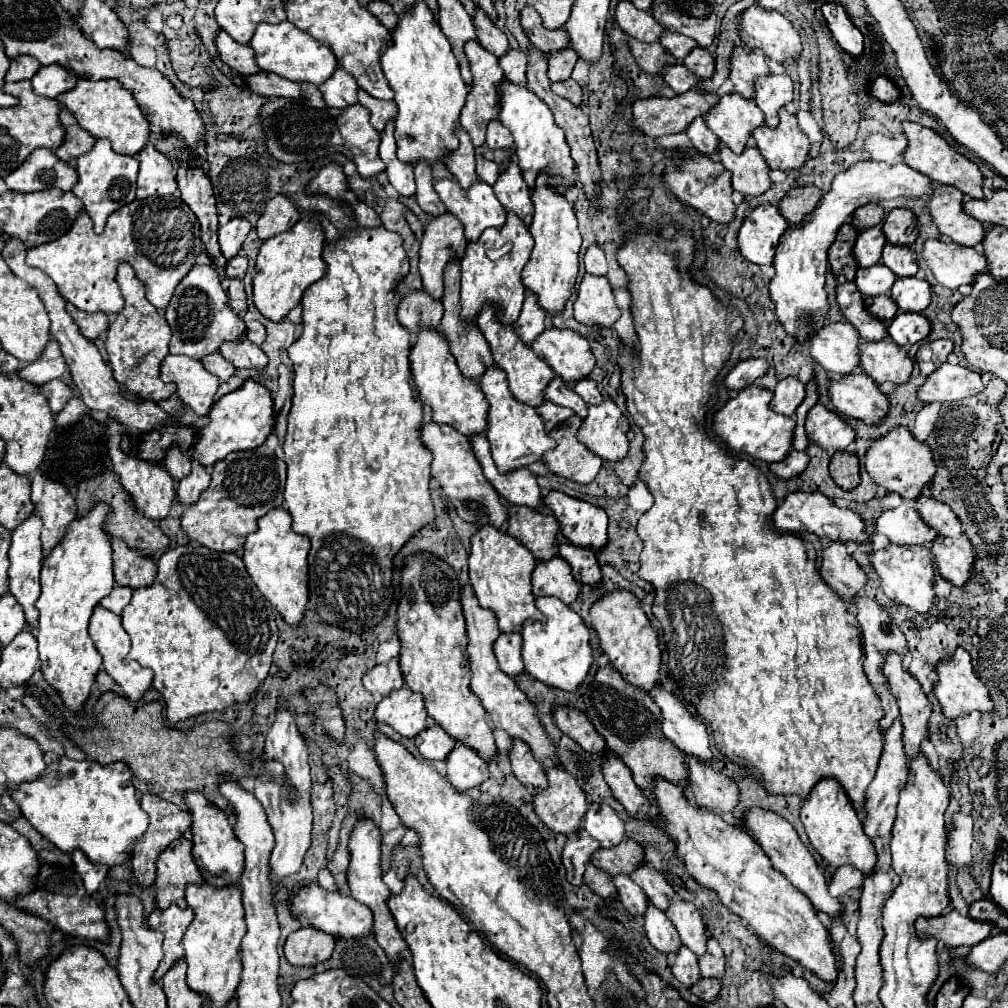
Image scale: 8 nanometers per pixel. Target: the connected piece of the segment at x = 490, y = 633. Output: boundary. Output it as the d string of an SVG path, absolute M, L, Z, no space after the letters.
M465 584L461 590L461 606L463 606L465 622L467 622L467 640L469 640L467 654L469 654L469 670L471 670L471 690L477 694L483 708L487 710L491 722L497 728L503 728L511 738L519 738L519 740L527 742L537 760L543 762L545 758L551 758L555 764L559 764L559 760L555 758L553 742L545 734L545 730L537 718L535 706L517 688L515 680L511 676L507 676L505 672L501 672L497 666L497 660L493 654L493 642L499 636L495 614L491 610L485 610L479 606L479 602L473 594L473 588L469 584Z

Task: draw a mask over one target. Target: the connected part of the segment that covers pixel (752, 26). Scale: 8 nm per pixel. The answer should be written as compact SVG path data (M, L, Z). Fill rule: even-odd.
M749 6L741 14L741 40L751 48L761 48L765 56L787 62L797 58L797 30L779 12Z

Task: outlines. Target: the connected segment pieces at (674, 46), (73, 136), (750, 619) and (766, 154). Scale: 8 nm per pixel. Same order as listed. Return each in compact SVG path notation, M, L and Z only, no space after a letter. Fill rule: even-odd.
M665 30L665 34L661 34L659 44L665 46L665 50L669 50L669 54L673 54L679 62L689 54L689 50L693 50L697 46L697 42L693 42L691 38L671 32L671 30Z
M61 108L59 120L65 126L65 142L55 152L63 162L71 164L77 156L91 150L91 146L95 144L95 138L77 124L77 120L73 118L73 114L67 108Z
M679 232L671 240L665 240L657 234L633 236L617 252L617 260L629 276L629 292L633 296L631 314L633 314L633 324L635 324L635 332L639 336L639 346L641 346L639 352L635 352L635 354L621 350L621 356L619 356L619 364L623 368L621 386L623 386L623 394L627 396L627 410L645 434L645 442L643 442L645 462L639 470L639 478L647 484L649 492L655 498L653 508L647 510L637 522L637 534L643 540L639 576L643 580L651 582L655 588L653 616L659 620L661 630L663 630L663 640L667 644L667 652L669 652L667 668L669 668L669 676L673 680L673 694L695 716L709 722L709 726L713 730L713 738L715 738L715 748L727 760L731 760L739 766L749 766L753 770L753 778L769 794L785 794L785 796L795 794L801 798L809 796L807 800L803 800L803 806L801 806L801 822L805 824L805 832L811 840L811 846L821 854L821 858L829 866L833 866L833 868L853 866L863 874L873 874L873 866L877 864L877 854L873 850L873 842L863 832L863 824L861 824L859 816L865 816L867 788L869 788L869 782L875 778L877 762L879 762L879 756L883 750L883 732L879 726L879 720L883 718L883 710L881 710L879 698L875 694L875 688L869 684L869 680L865 678L865 672L863 672L863 654L859 654L859 648L861 648L859 646L861 644L859 642L861 640L859 638L859 622L847 610L847 604L821 580L821 576L815 568L815 560L811 562L807 558L803 542L795 534L781 532L775 528L773 510L777 508L777 502L775 502L769 482L761 474L761 470L743 458L725 454L715 442L711 442L705 436L707 404L715 402L713 400L715 398L715 376L717 376L719 368L725 364L725 360L729 358L731 348L733 348L733 336L739 328L743 328L743 320L735 312L731 312L729 308L719 304L707 286L699 286L687 276L687 266L691 264L693 250L695 250L695 240L691 238L691 234Z
M779 110L781 122L771 128L767 124L753 130L753 138L769 168L773 170L793 170L803 166L809 154L809 140L797 124L797 118L787 110Z

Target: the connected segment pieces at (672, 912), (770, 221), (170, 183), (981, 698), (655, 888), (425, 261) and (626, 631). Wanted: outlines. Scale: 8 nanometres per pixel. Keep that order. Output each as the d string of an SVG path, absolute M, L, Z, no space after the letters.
M677 900L677 902L673 902L673 906L669 906L669 910L665 910L665 914L673 922L673 926L677 928L681 942L687 948L691 948L697 956L701 956L705 952L707 932L705 932L701 912L695 908L695 904L685 902L685 900Z
M757 206L745 216L737 234L741 256L753 264L771 264L779 236L787 226L789 222L779 214L777 206Z
M147 142L137 154L139 176L137 176L137 198L147 196L171 196L177 190L177 170L167 156Z
M957 646L955 654L949 656L949 660L941 660L937 664L937 684L933 686L933 694L941 704L941 710L947 718L957 718L961 714L969 714L971 710L979 710L979 712L991 712L993 710L993 702L989 698L989 692L985 688L985 684L975 676L973 666L971 666L971 656L965 648Z
M643 862L629 878L647 894L647 898L659 910L665 910L669 906L669 900L675 896L675 890L665 880L665 876L659 870L651 868L647 862Z
M445 212L425 226L419 250L419 274L423 278L423 288L433 298L441 300L443 268L457 252L463 256L465 246L467 240L463 236L463 226L453 214Z
M613 590L601 596L591 606L591 626L599 636L601 650L609 656L611 666L633 686L651 690L659 682L659 666L661 666L661 650L657 630L651 626L649 618L639 606L639 600L629 590Z

